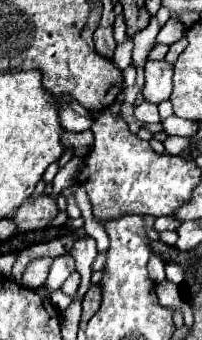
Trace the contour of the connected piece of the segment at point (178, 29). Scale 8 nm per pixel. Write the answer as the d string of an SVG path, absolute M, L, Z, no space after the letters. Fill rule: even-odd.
M170 18L166 24L161 28L156 37L156 44L171 45L184 37L186 27L177 19Z

